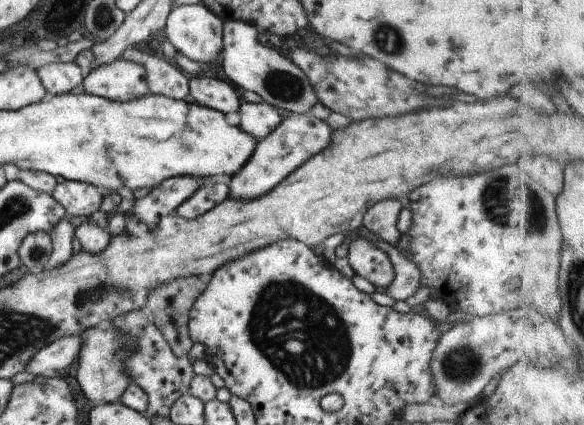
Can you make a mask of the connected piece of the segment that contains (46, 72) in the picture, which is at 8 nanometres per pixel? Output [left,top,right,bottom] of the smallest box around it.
[35,62,85,95]

